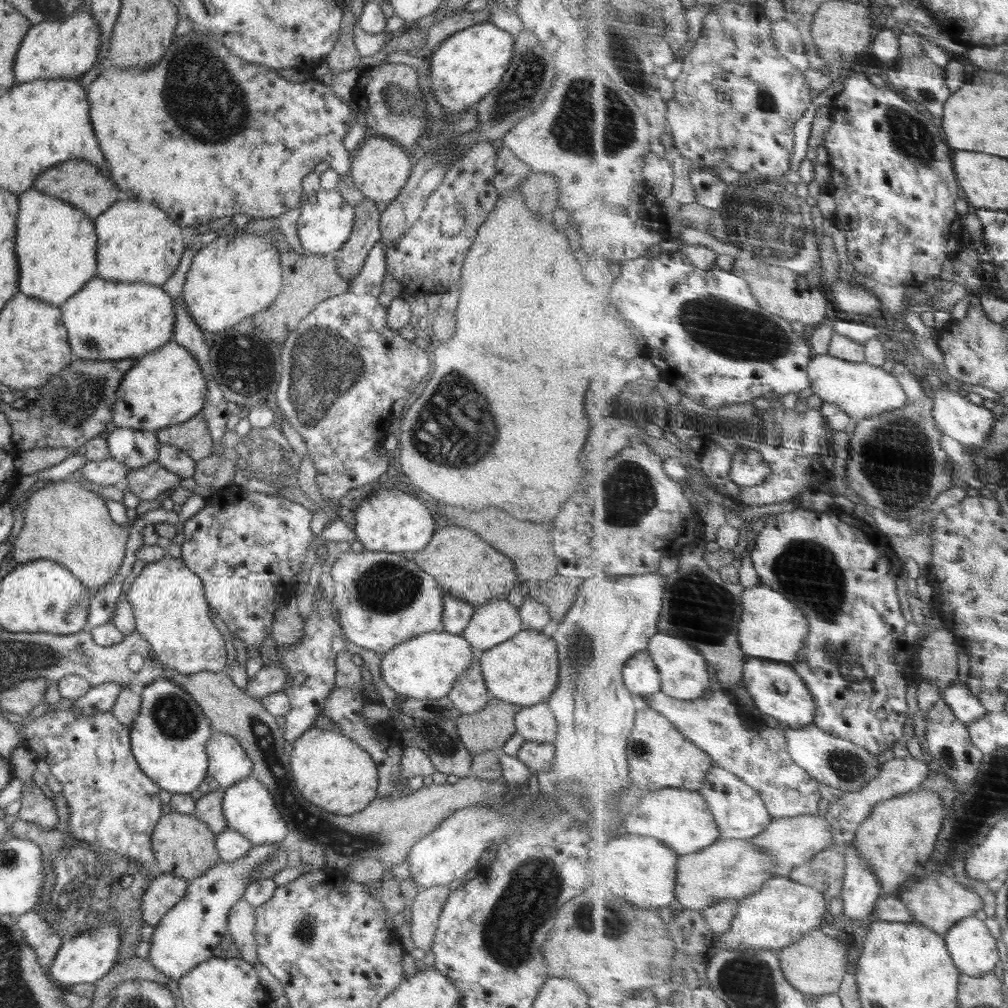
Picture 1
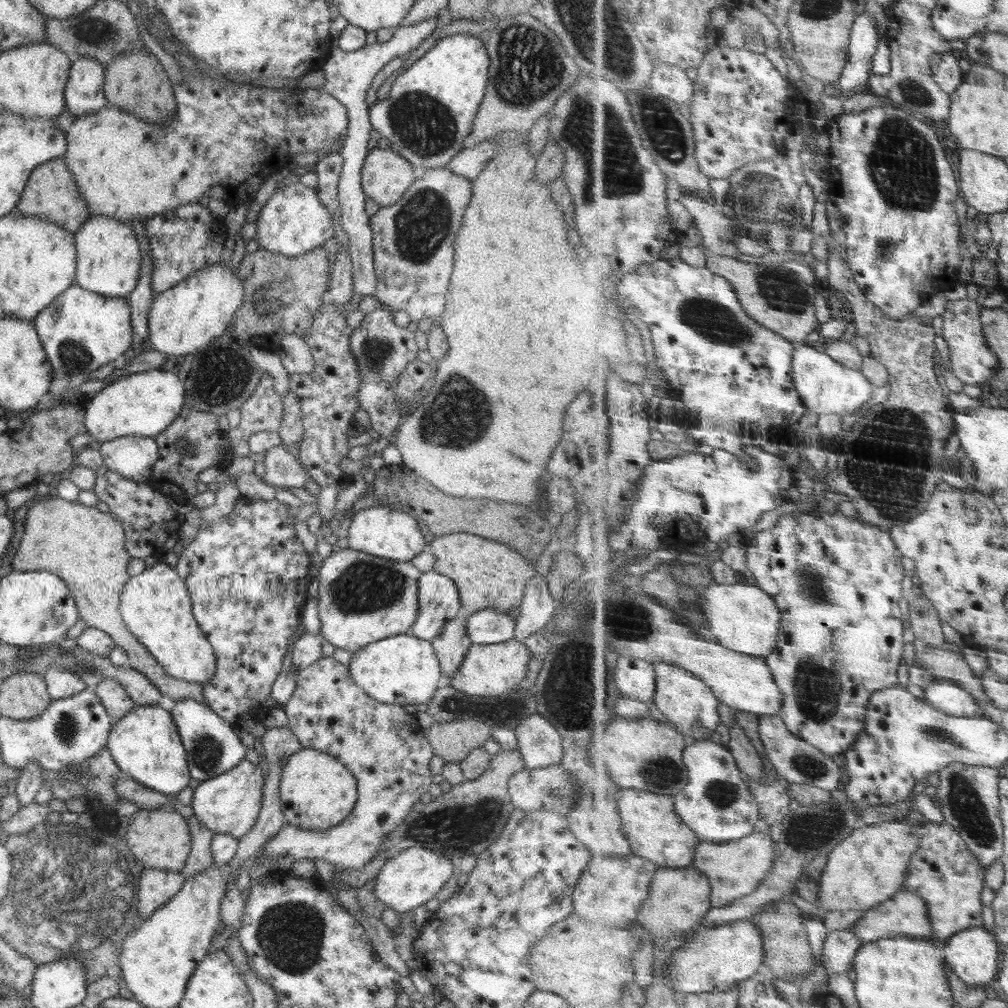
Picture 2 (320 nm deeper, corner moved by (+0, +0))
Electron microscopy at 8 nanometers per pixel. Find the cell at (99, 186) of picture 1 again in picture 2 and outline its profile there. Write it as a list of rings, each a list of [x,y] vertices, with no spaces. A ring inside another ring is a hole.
[[[62,158],[43,162],[30,173],[15,208],[28,216],[37,216],[55,222],[72,233],[75,233],[90,216],[87,204],[80,196],[72,173]]]

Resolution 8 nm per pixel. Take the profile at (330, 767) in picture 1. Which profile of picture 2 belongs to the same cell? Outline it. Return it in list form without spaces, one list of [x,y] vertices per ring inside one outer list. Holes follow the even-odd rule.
[[[302,748],[288,757],[281,769],[281,811],[289,824],[302,830],[328,830],[353,811],[358,800],[357,780],[347,766],[332,755]]]

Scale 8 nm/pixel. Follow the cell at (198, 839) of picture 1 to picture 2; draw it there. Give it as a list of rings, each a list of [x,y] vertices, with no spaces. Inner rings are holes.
[[[145,808],[131,816],[125,841],[144,868],[181,872],[191,851],[191,836],[185,818],[171,808]]]

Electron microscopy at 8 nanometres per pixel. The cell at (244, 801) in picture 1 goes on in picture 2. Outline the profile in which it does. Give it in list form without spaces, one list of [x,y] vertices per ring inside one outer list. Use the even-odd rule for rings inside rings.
[[[242,759],[234,768],[217,774],[214,778],[199,781],[199,785],[193,790],[193,814],[208,830],[239,839],[255,825],[263,805],[263,786],[261,764],[254,765]]]

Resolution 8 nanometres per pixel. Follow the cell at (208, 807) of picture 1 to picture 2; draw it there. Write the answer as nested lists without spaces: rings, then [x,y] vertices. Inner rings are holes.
[[[195,814],[186,818],[186,822],[192,842],[187,861],[180,872],[184,879],[192,878],[195,874],[216,864],[211,853],[211,840],[215,833],[208,830]]]

